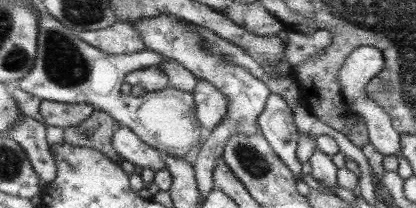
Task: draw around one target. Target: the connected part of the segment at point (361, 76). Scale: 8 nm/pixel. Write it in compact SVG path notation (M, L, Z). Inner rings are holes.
M360 45L349 52L349 55L343 60L341 67L338 69L338 84L340 91L348 108L363 121L366 127L368 143L381 156L393 156L399 152L400 141L399 132L391 125L390 117L377 104L374 99L370 99L366 93L367 87L373 81L373 77L383 67L382 55L379 49L370 45Z

